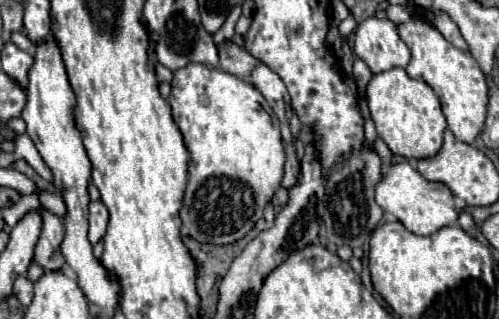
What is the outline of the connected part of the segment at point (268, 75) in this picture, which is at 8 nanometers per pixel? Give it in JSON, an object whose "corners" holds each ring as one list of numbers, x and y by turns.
{"corners":[[259,64,251,72,249,82,265,96,265,100,269,102,269,106,273,108,277,118,283,122,285,120,285,98,283,98,283,92,287,92,283,80,271,68]]}

